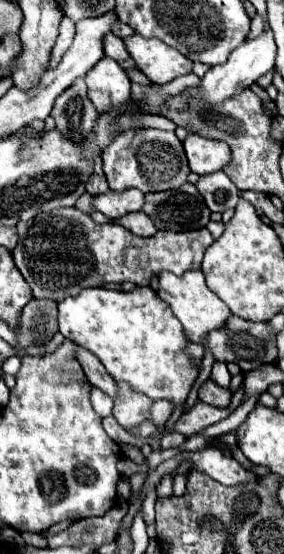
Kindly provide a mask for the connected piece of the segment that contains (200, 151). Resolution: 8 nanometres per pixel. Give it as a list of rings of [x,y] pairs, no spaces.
[[[189,133],[183,141],[189,167],[197,175],[209,175],[223,169],[231,161],[231,149],[217,139],[205,139]]]

